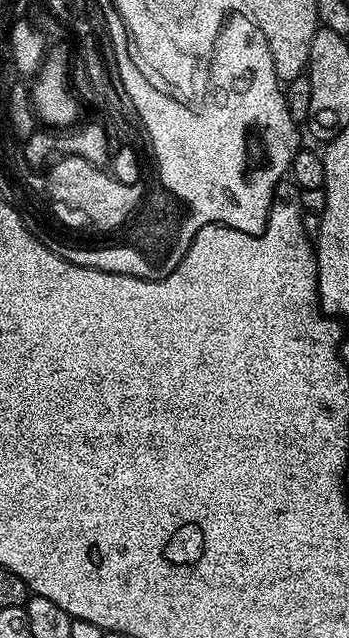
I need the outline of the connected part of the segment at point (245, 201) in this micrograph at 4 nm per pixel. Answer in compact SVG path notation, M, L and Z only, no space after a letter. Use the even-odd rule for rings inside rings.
M250 16L232 17L229 28L225 30L223 40L219 42L218 54L215 54L214 73L212 76L212 98L208 98L202 113L193 116L187 109L168 101L163 94L156 93L144 82L141 68L135 61L126 63L120 78L127 95L132 97L145 119L146 137L153 140L153 161L163 170L163 177L168 187L178 191L183 198L195 206L195 218L187 230L183 230L183 239L179 241L176 254L171 254L169 269L177 268L184 252L195 238L195 234L210 222L232 226L246 234L263 234L267 227L267 218L271 215L271 201L275 199L275 189L291 169L295 153L301 149L299 142L300 127L289 116L287 95L281 89L277 72L273 68L273 56L265 40L265 32L257 28Z

